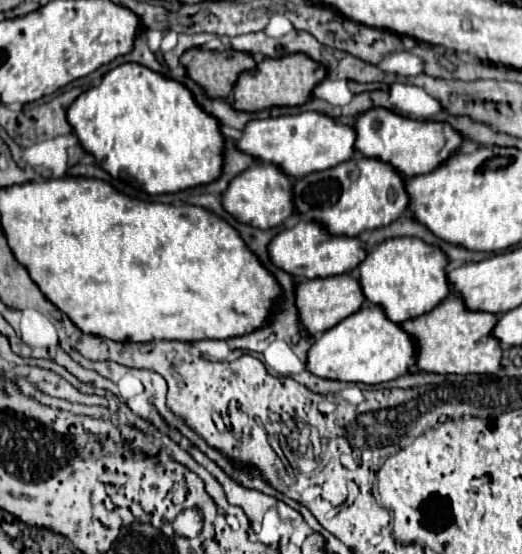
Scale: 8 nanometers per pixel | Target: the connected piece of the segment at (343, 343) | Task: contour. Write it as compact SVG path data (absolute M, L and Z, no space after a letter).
M364 303L360 311L342 319L336 327L324 331L312 343L308 353L308 371L324 379L340 379L352 383L376 385L394 381L410 373L416 363L416 351L412 351L412 339L400 331L398 323L392 323L382 307L376 303Z

